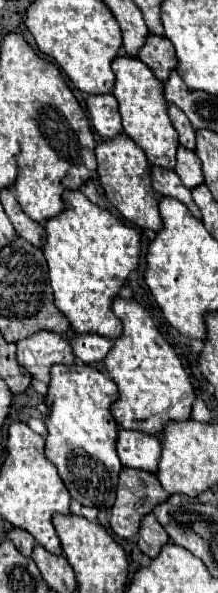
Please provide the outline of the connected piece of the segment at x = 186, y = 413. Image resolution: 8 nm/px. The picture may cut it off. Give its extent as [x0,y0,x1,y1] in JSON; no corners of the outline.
[104,297,192,435]

